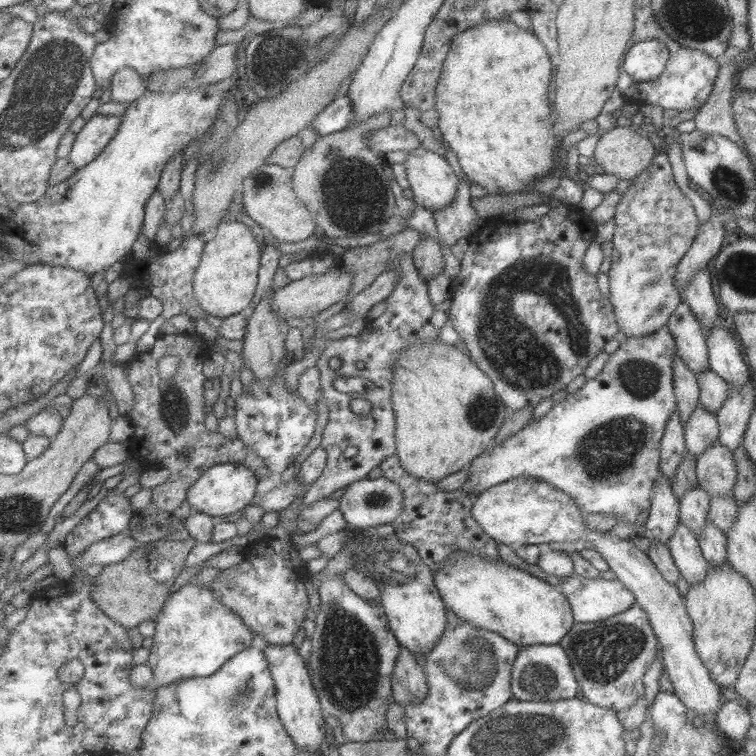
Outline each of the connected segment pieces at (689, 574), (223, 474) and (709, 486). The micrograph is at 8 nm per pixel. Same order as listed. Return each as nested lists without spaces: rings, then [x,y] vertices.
[[[679,521],[667,546],[674,557],[680,576],[683,576],[690,585],[706,579],[710,567],[708,561],[703,557],[697,536],[682,522]]]
[[[222,463],[205,473],[202,480],[190,490],[189,500],[199,513],[204,512],[216,518],[222,518],[246,511],[257,499],[260,486],[259,472],[251,467],[236,463]]]
[[[719,440],[714,441],[697,458],[696,471],[699,485],[712,498],[732,493],[737,478],[737,467],[733,452]]]

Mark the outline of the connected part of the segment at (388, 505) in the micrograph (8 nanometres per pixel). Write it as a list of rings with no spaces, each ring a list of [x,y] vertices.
[[[367,478],[352,484],[341,499],[341,509],[349,526],[356,530],[371,529],[393,524],[406,510],[406,494],[403,487],[390,478]]]

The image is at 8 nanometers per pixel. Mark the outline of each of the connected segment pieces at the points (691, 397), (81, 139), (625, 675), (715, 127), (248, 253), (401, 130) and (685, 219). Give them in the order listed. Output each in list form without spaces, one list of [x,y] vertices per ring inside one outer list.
[[[678,354],[674,359],[674,394],[680,419],[682,424],[686,424],[692,411],[701,404],[700,386],[694,371],[686,367],[686,363]]]
[[[95,115],[81,130],[73,144],[70,157],[72,162],[80,168],[86,168],[104,151],[118,135],[123,126],[123,116]]]
[[[638,604],[602,621],[575,623],[559,645],[566,651],[580,685],[577,696],[616,712],[632,707],[645,696],[642,677],[660,654],[648,614]]]
[[[722,59],[720,63],[721,68],[714,88],[693,120],[696,123],[696,130],[728,138],[746,151],[744,139],[738,133],[732,113],[733,91],[737,86],[739,74],[738,65],[727,59]]]
[[[222,221],[205,248],[202,265],[195,278],[201,308],[222,319],[246,311],[255,301],[263,266],[263,244],[258,242],[253,228],[245,222]]]
[[[390,126],[376,130],[370,138],[369,146],[381,154],[396,152],[396,150],[412,152],[422,146],[422,142],[407,127]]]
[[[657,152],[652,164],[635,179],[628,190],[622,194],[615,206],[614,222],[616,232],[611,240],[613,244],[612,267],[607,273],[610,280],[610,297],[614,306],[614,316],[620,326],[620,338],[652,334],[667,324],[674,309],[681,303],[680,291],[676,287],[674,278],[682,257],[700,232],[700,222],[692,201],[678,187],[672,174],[672,166],[666,152]]]

